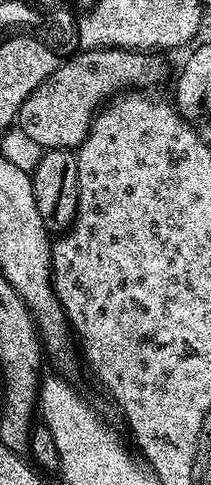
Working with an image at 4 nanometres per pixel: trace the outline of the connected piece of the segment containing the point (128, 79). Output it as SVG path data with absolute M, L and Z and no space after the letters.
M91 48L78 51L78 56L73 56L69 61L58 63L57 68L42 82L35 86L35 90L23 102L23 106L17 111L16 127L39 142L42 150L51 148L67 148L76 150L87 138L89 128L93 124L93 117L110 98L124 93L126 90L145 90L148 84L157 84L161 80L161 71L165 64L160 60L160 55L149 50L130 50L127 48Z

